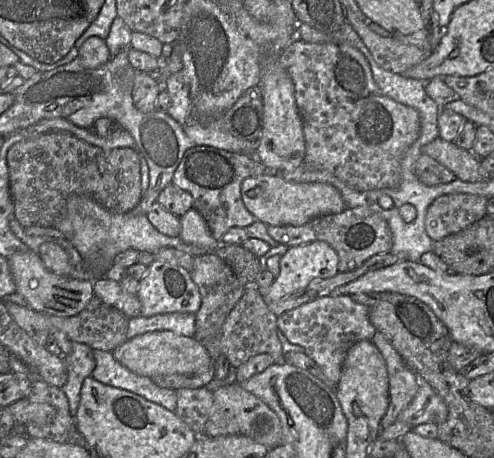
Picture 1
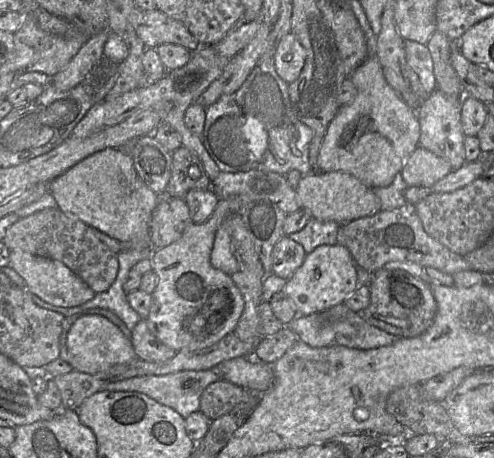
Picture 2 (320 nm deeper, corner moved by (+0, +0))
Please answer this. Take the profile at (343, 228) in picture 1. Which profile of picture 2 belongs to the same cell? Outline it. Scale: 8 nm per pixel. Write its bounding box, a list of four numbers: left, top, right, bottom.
[337,204,472,275]

